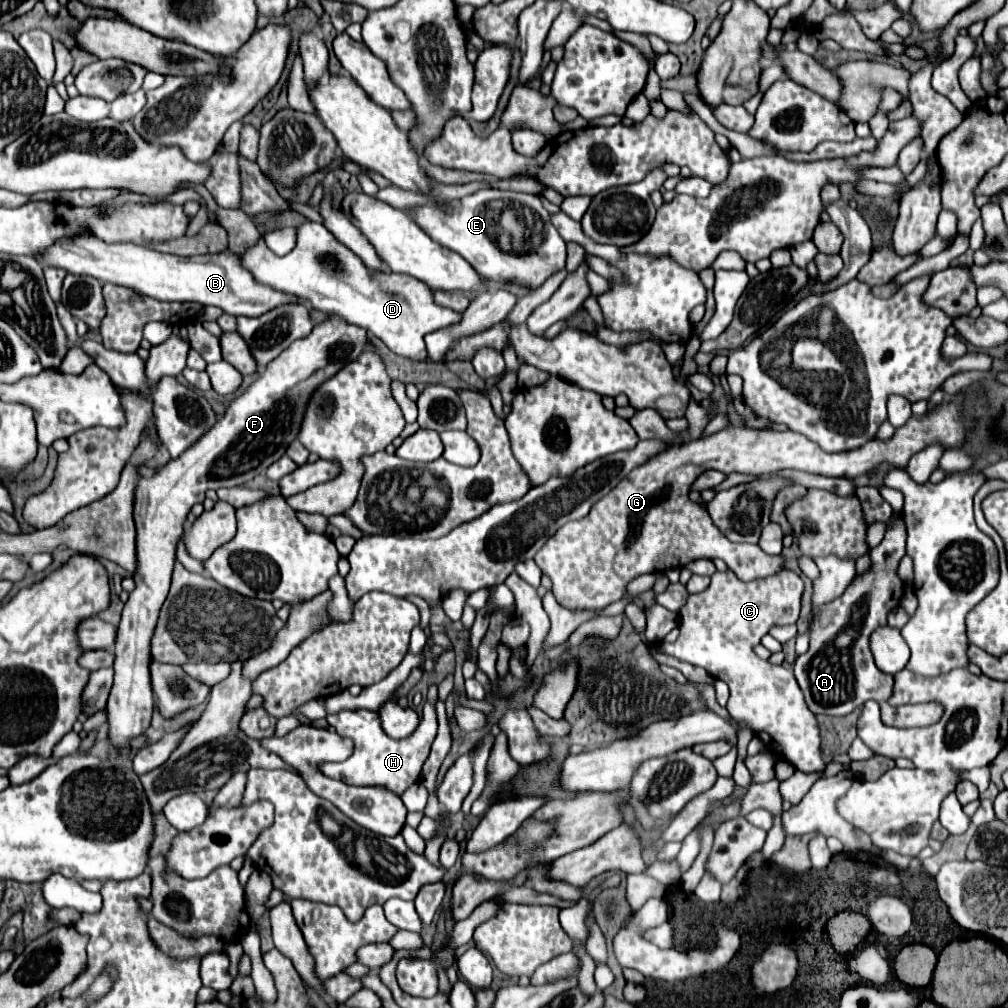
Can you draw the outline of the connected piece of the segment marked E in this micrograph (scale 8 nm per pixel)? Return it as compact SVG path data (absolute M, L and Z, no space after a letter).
M478 190L472 196L464 196L462 200L452 200L450 206L452 206L452 214L446 214L438 206L414 208L412 218L416 220L418 226L422 226L424 232L430 234L434 242L460 254L486 280L494 280L504 286L516 284L528 292L534 292L552 274L560 272L566 266L566 242L560 238L560 234L556 234L556 228L552 226L552 220L550 220L550 212L544 208L540 194Z

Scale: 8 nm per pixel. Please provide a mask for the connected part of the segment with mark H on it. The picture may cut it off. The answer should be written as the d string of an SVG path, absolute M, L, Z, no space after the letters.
M430 700L424 702L422 720L414 734L410 734L404 740L394 740L384 734L380 726L378 712L370 710L340 710L338 714L330 714L328 724L336 728L336 732L344 738L350 738L354 742L354 752L344 762L322 762L320 772L328 778L342 780L346 784L360 784L360 786L384 786L386 790L394 792L396 796L402 796L412 782L418 782L422 776L422 766L430 754L430 746L438 732L438 718L436 708Z

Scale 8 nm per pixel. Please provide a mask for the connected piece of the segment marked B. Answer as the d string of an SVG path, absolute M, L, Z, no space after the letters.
M80 236L74 240L58 240L48 252L38 256L42 264L64 268L70 274L80 276L92 276L100 282L110 282L118 286L132 288L140 294L152 296L156 300L168 300L168 302L198 302L202 306L218 306L224 312L232 316L250 316L258 318L258 314L266 314L268 310L284 304L304 304L310 310L312 324L320 324L328 320L330 314L320 312L310 306L308 300L296 296L296 294L284 294L280 290L274 290L270 286L264 286L256 282L250 270L242 266L242 260L236 252L224 250L220 254L200 254L200 256L174 256L174 254L162 254L152 248L136 246L136 244L106 244L100 238L94 236Z

